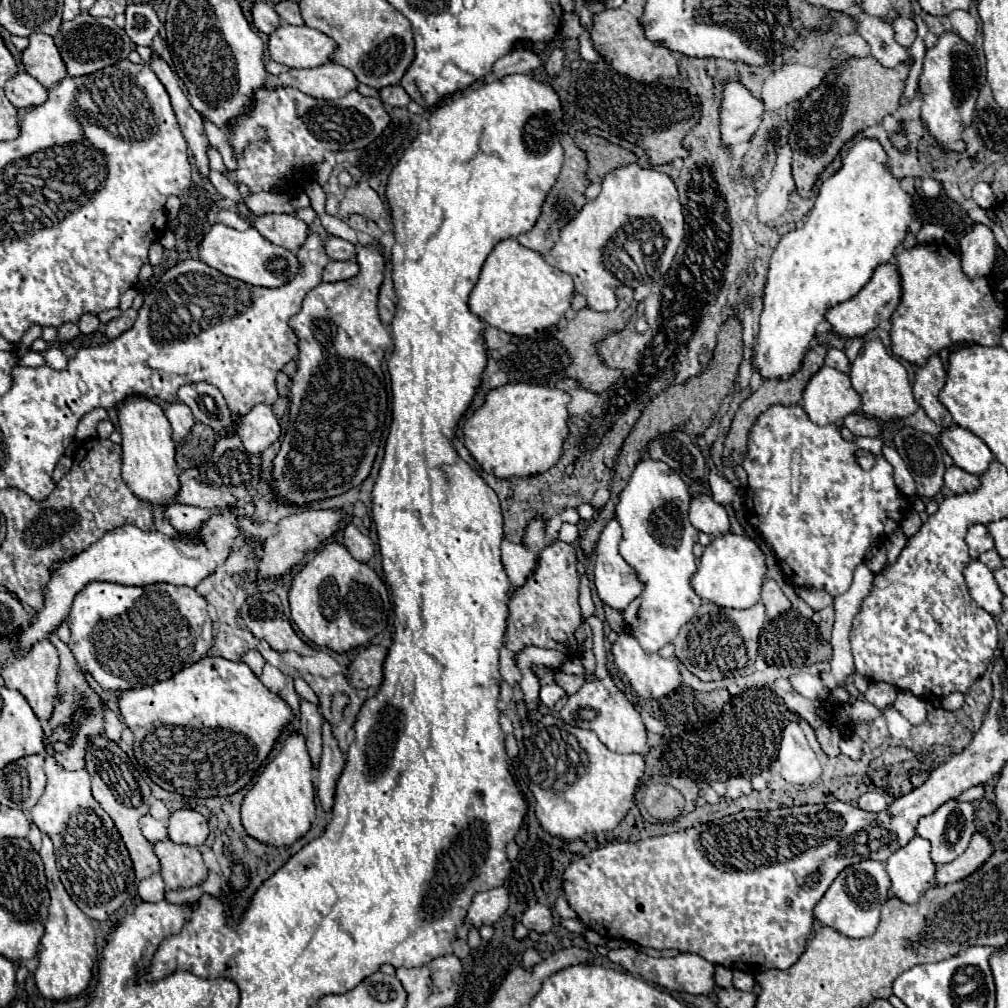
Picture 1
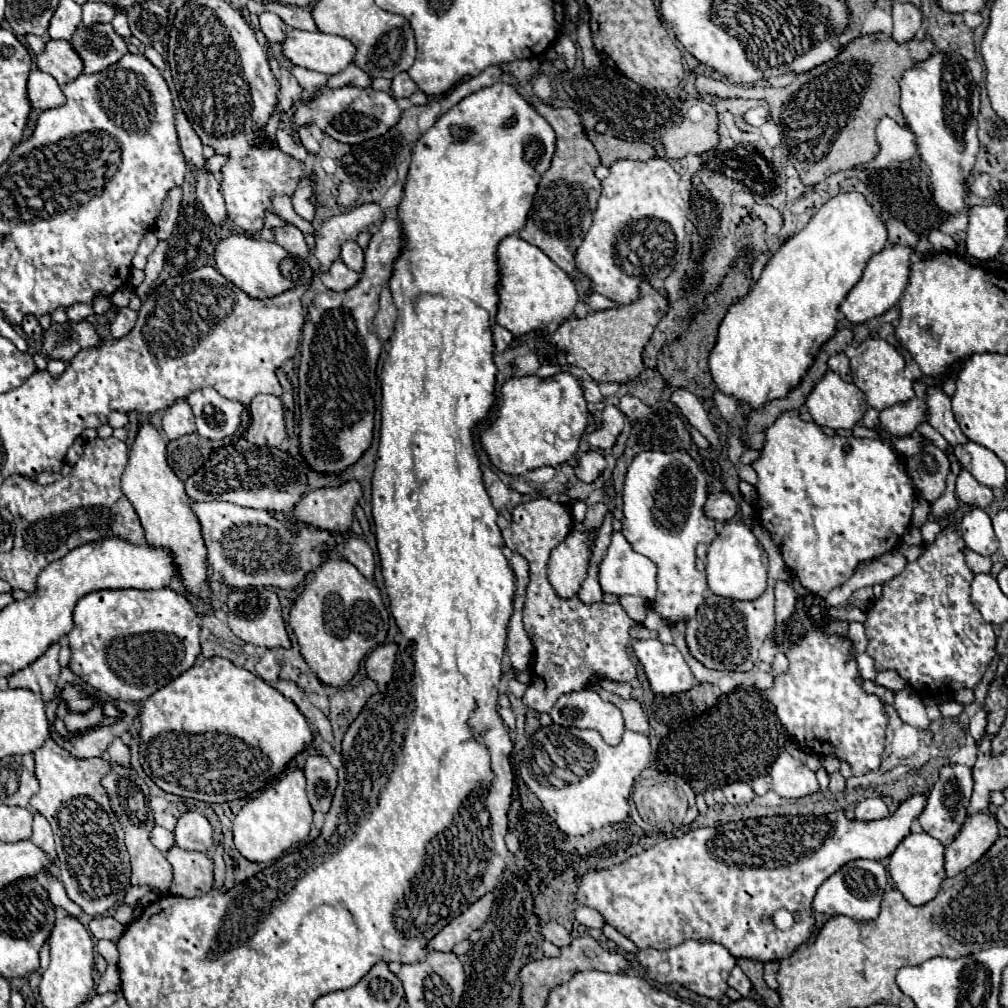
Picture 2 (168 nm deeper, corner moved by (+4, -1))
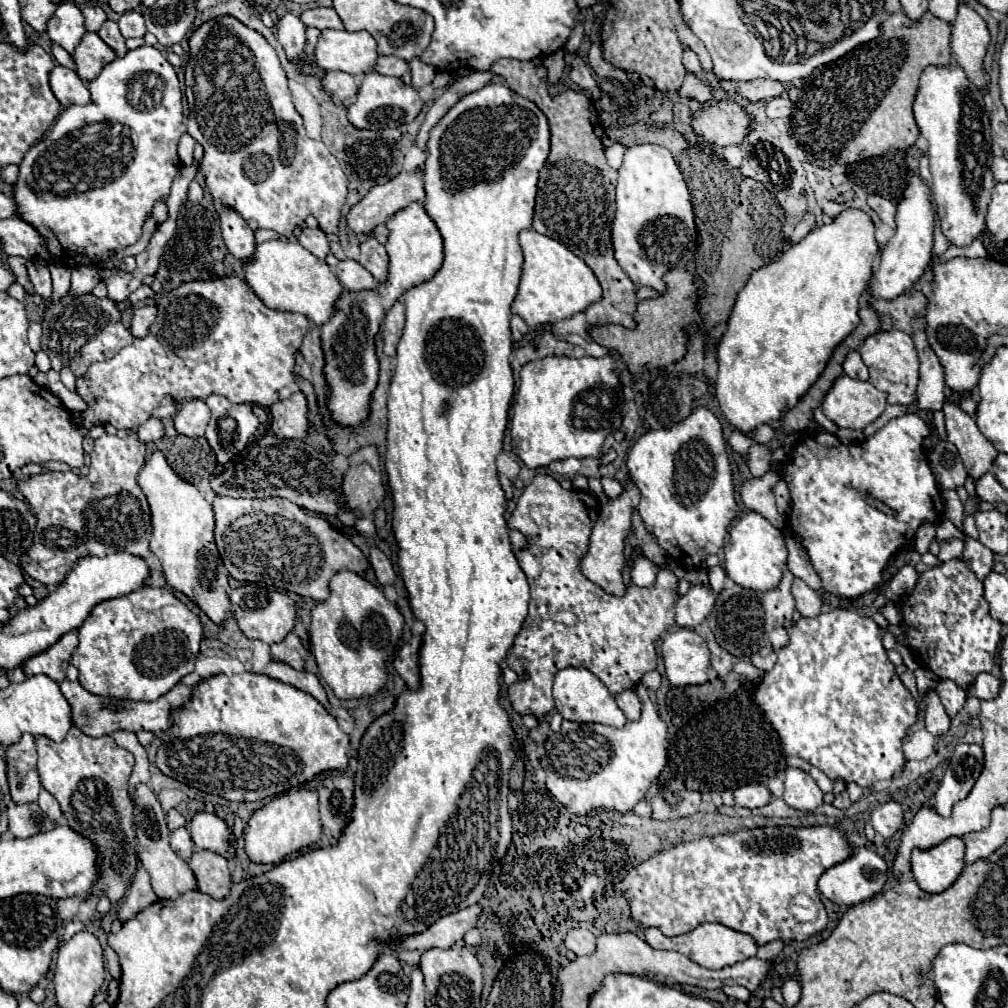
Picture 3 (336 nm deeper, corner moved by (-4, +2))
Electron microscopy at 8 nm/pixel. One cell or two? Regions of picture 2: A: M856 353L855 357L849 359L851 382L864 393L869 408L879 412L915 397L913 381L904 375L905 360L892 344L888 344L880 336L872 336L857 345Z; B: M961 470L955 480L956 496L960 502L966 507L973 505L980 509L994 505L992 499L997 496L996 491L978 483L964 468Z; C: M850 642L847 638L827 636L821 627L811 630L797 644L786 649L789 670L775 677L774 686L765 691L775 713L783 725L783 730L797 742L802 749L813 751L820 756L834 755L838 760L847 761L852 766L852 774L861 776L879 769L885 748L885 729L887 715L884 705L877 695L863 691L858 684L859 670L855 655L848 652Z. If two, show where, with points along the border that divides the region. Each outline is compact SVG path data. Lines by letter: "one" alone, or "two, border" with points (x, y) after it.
A: one
B: one
C: one

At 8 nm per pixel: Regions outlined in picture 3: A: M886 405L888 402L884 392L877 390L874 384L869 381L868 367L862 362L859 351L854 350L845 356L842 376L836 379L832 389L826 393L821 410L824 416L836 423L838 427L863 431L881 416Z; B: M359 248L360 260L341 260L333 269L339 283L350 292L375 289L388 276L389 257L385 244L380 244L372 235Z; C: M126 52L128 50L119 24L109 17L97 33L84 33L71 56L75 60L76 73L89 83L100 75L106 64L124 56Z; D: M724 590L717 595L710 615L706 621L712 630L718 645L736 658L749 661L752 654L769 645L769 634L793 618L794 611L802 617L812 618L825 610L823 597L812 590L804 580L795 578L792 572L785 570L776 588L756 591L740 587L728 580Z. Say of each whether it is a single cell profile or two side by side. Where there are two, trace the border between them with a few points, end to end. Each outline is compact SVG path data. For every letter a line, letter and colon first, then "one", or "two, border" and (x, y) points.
A: two, border (842, 373), (854, 379), (868, 381)
B: two, border (356, 261), (368, 272), (379, 282)
C: two, border (97, 33), (107, 45), (117, 56)
D: two, border (794, 577), (790, 591), (794, 598), (795, 609)

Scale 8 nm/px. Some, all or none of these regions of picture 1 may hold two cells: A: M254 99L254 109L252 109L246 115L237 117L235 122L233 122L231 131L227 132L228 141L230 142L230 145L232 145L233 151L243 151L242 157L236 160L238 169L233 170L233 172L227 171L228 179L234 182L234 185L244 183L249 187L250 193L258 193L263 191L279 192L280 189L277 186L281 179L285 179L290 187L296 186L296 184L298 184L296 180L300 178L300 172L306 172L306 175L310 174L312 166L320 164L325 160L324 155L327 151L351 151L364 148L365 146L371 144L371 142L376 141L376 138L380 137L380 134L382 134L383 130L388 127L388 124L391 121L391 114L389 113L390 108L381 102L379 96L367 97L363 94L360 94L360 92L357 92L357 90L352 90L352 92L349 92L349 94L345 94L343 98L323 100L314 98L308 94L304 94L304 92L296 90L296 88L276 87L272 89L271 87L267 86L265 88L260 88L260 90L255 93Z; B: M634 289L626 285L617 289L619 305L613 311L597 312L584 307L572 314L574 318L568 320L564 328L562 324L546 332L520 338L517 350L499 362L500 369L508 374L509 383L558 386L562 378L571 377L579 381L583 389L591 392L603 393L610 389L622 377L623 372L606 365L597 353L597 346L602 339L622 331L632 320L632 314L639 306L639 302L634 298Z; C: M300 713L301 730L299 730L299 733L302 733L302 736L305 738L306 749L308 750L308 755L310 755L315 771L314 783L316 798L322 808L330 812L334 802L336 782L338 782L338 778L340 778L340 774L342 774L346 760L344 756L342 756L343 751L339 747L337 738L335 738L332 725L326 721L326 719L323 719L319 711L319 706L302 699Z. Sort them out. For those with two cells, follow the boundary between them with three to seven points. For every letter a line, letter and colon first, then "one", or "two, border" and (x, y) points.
A: one
B: one
C: two, border (323, 719), (321, 722), (322, 753), (315, 771)

